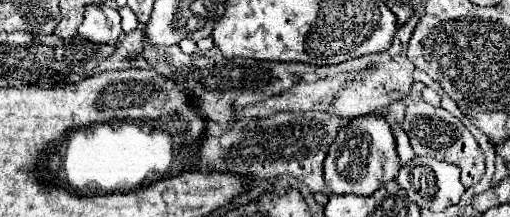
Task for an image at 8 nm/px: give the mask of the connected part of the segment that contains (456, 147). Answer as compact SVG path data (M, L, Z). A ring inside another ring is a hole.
M426 102L410 104L406 108L406 118L402 128L408 134L416 156L430 156L436 160L446 160L456 164L462 172L462 184L466 188L474 186L484 176L484 152L480 150L476 138L456 116L452 116L444 108L436 108Z

